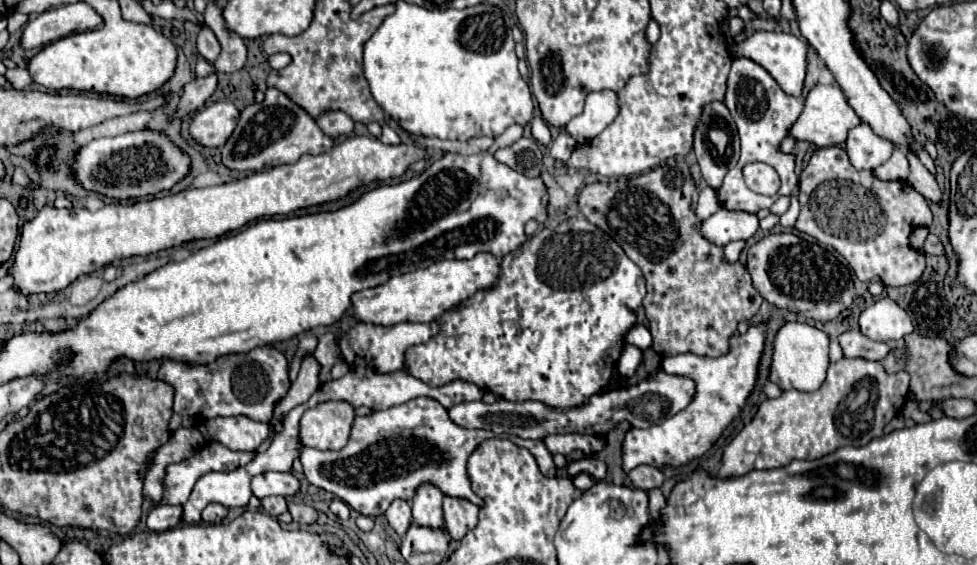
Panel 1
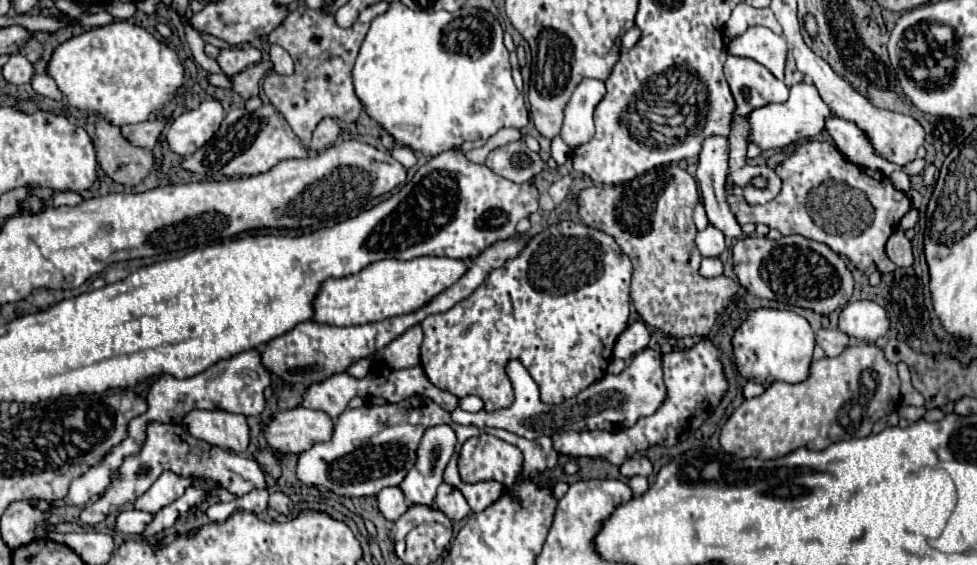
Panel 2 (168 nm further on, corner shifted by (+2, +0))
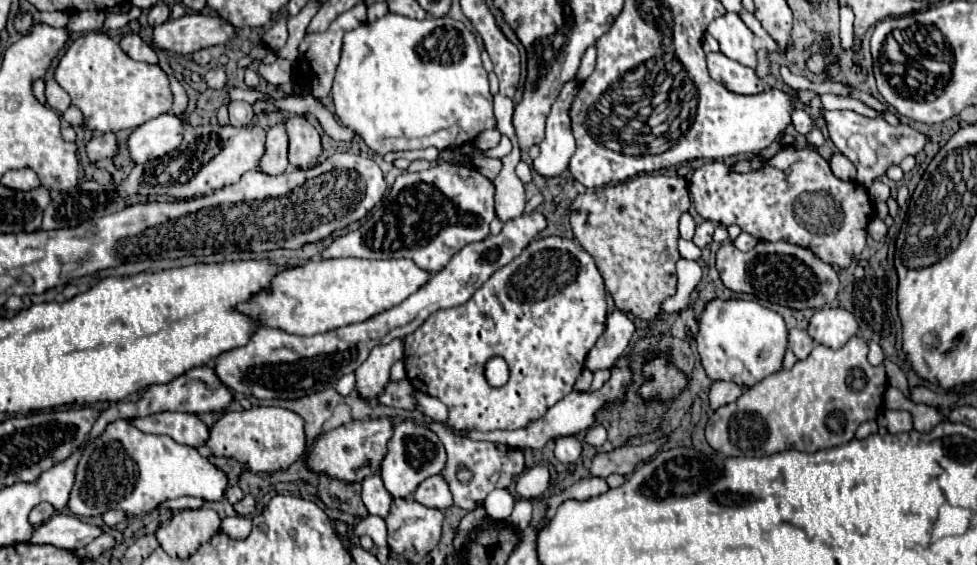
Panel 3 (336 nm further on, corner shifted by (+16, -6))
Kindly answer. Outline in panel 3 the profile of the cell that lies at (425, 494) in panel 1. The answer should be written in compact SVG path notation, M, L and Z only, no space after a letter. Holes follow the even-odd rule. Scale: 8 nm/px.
M400 421L396 423L394 437L388 443L388 453L382 465L384 487L394 499L406 499L414 495L414 491L424 479L438 475L444 469L444 463L446 463L446 451L442 441L436 437L436 433L414 421Z

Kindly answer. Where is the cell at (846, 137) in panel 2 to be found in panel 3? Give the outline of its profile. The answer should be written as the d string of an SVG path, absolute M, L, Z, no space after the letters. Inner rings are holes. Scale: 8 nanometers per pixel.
M798 107L798 109L792 113L792 125L794 125L794 129L796 129L798 133L802 133L802 135L810 133L812 129L816 129L814 119L812 119L802 107Z

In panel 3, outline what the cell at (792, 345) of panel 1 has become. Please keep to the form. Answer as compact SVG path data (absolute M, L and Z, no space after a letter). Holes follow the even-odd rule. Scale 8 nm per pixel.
M714 299L706 305L700 317L696 343L702 367L712 381L734 381L740 387L752 387L764 377L782 369L782 361L788 349L788 329L776 311L766 309L756 301Z

